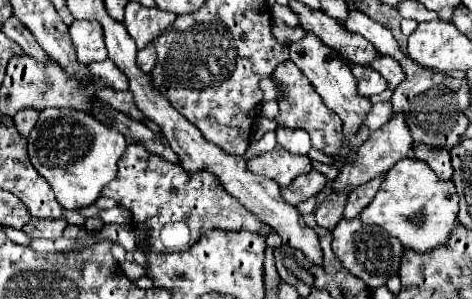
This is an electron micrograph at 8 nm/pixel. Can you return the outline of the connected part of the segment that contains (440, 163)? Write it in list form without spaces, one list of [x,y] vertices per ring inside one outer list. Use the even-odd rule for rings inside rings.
[[[420,143],[420,145],[412,147],[412,157],[426,161],[440,179],[450,181],[450,177],[452,177],[452,165],[450,165],[450,153],[448,153],[448,149],[428,149],[428,145]]]

